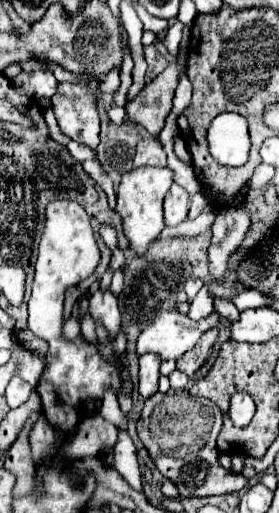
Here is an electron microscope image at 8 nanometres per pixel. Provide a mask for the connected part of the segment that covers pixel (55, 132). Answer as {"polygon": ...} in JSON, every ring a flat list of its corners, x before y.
{"polygon":[[47,108,43,113,44,119,46,120,46,124,49,128,49,136,56,142,61,145,67,146,67,144,71,141,70,138,64,136,62,134,60,127,58,126,58,122,55,118,54,112,52,109]]}

